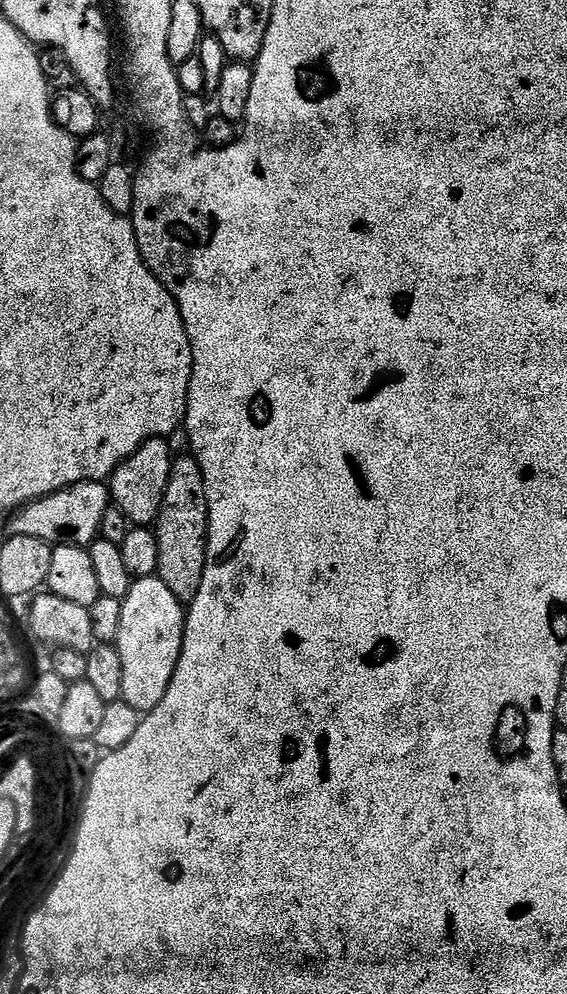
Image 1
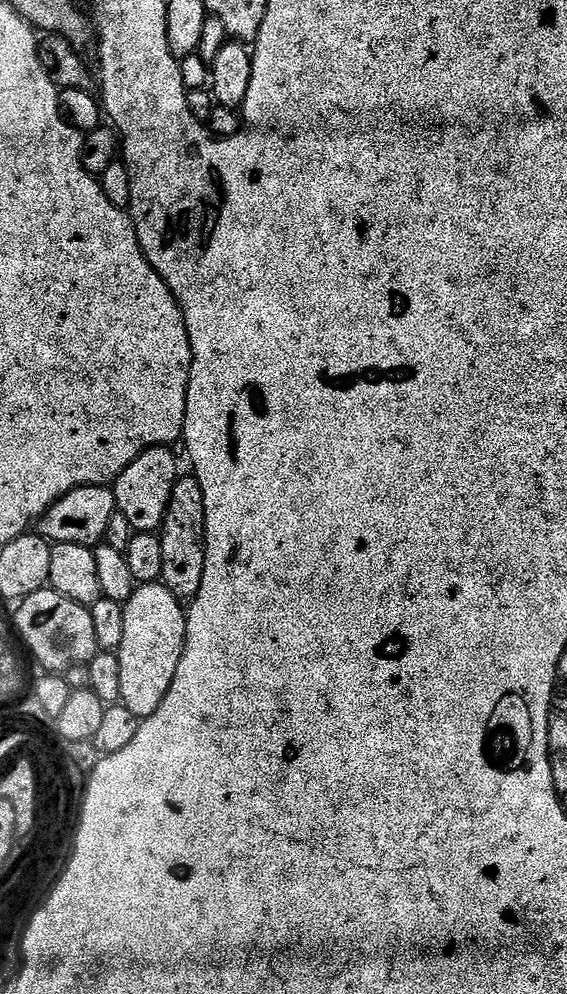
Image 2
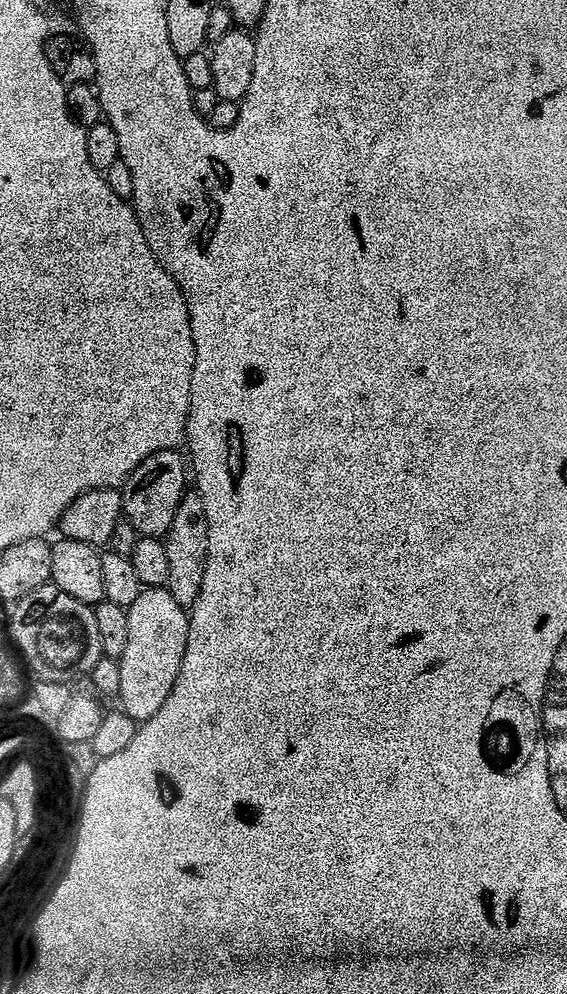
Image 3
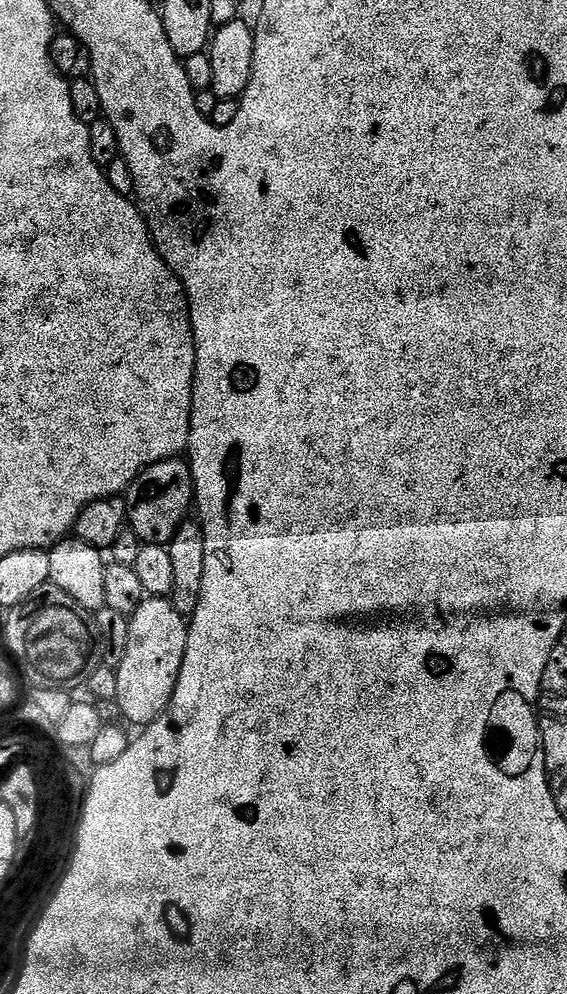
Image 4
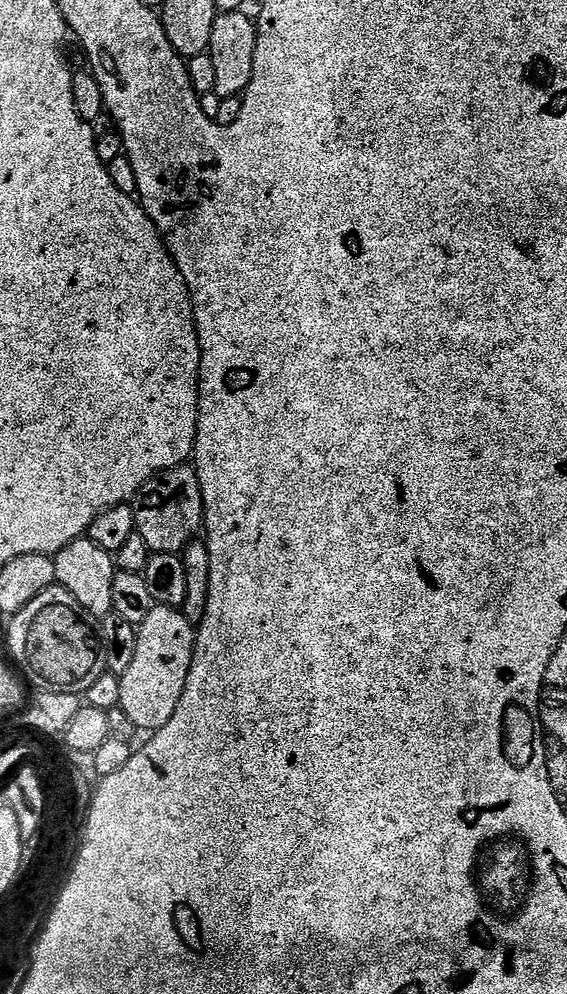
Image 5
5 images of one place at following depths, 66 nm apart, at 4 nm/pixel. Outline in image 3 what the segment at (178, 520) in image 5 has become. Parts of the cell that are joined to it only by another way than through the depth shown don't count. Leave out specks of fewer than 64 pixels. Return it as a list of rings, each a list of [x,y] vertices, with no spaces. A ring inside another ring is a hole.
[[[173,450],[146,458],[146,462],[142,462],[122,486],[124,519],[138,530],[142,538],[158,540],[167,537],[170,526],[174,526],[174,514],[178,514],[178,506],[182,506],[184,493],[190,488],[190,470],[185,457],[180,454]]]

